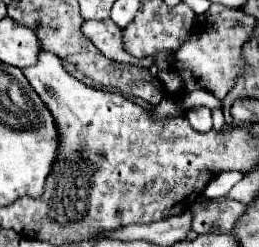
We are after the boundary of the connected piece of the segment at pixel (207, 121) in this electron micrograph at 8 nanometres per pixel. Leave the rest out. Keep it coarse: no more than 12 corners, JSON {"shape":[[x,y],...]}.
{"shape":[[191,107],[185,117],[197,131],[211,131],[211,109]]}

